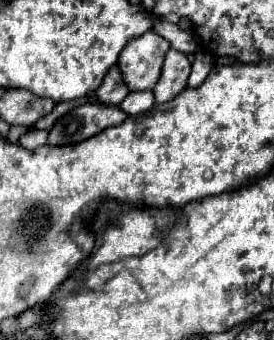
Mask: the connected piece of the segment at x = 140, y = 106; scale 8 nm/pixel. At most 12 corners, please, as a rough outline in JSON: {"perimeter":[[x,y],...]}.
{"perimeter":[[153,91],[129,93],[119,105],[127,115],[155,107]]}

